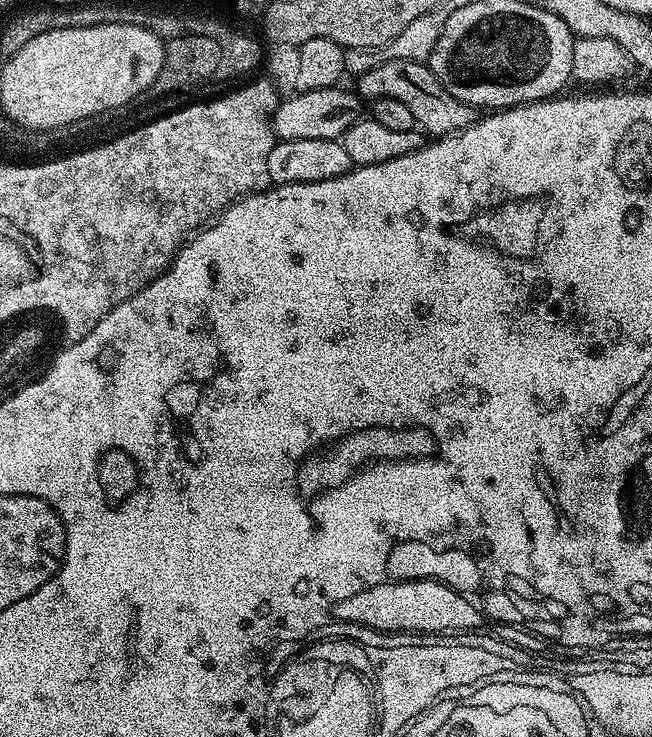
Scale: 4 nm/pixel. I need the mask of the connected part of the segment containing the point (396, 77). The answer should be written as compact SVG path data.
M387 58L373 63L368 72L359 73L355 77L354 91L361 101L393 100L402 102L414 114L416 128L423 130L429 137L453 136L456 132L475 124L478 119L477 109L470 107L466 102L458 102L450 90L446 90L438 82L427 63L419 60L398 60Z

